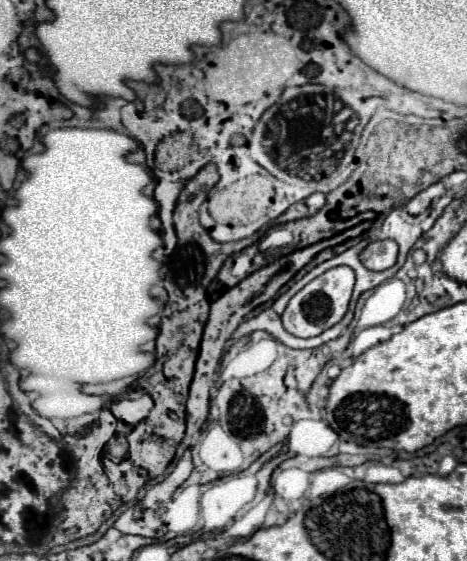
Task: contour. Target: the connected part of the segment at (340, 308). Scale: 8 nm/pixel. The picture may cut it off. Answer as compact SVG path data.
M349 266L333 268L325 274L321 274L319 278L309 282L301 292L297 292L291 298L291 302L287 304L287 308L283 312L285 330L299 338L313 338L313 336L319 336L321 332L325 332L327 328L335 326L347 314L353 286L355 286L355 272Z

